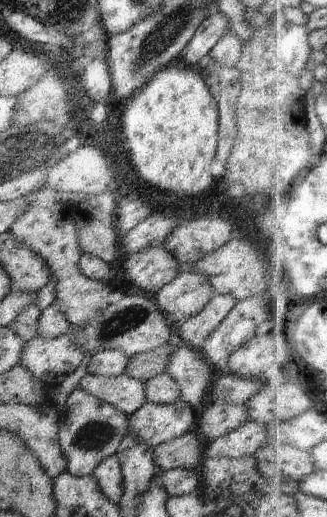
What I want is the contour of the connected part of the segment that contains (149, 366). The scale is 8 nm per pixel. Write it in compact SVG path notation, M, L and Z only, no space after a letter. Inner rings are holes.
M172 334L168 343L155 350L130 357L125 374L146 383L150 378L164 373L168 358L174 348L189 346L178 334Z

